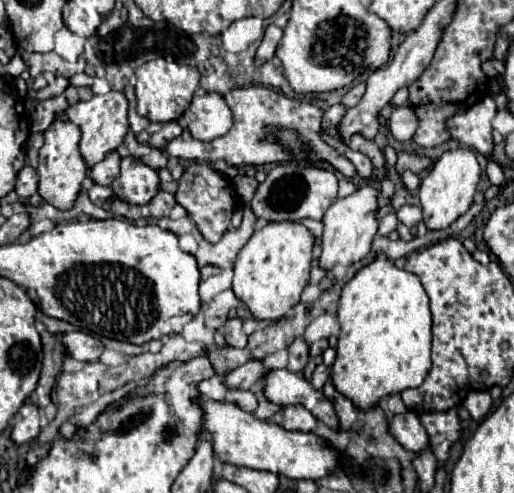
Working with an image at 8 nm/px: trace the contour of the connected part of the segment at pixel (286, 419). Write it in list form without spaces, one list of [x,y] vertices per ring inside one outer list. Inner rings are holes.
[[[295,404],[283,410],[283,428],[297,430],[297,432],[315,432],[317,420],[307,408],[303,408],[301,404]]]

